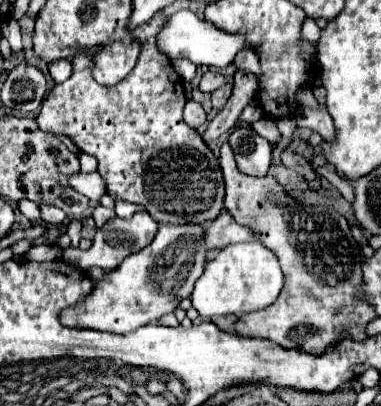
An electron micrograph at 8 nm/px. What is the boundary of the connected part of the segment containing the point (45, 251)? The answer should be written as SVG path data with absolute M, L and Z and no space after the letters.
M34 244L26 254L24 260L36 260L36 262L50 262L50 260L58 260L62 256L60 248L54 248L50 244Z

